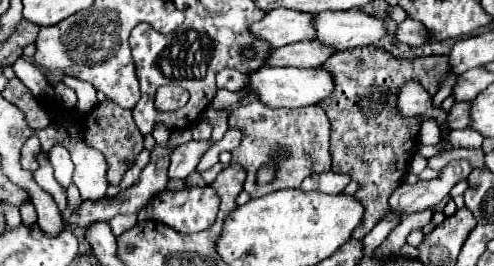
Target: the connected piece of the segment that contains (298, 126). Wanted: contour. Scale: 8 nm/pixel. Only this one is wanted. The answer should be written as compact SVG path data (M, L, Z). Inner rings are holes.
M252 101L248 105L232 109L230 117L228 117L228 125L240 127L244 133L242 143L232 151L230 163L240 163L246 169L248 177L244 183L244 191L250 197L262 197L266 193L286 189L286 187L298 189L306 177L310 177L314 173L330 171L330 167L332 167L330 151L328 151L330 123L328 123L326 113L318 105L310 105L310 107L302 107L302 109L272 109L272 107L266 107L264 103ZM278 145L280 147L284 145L288 149L288 155L284 159L278 159L278 175L274 175L274 183L258 185L258 181L256 181L258 167L272 163L272 153L274 153L274 147L278 147Z

